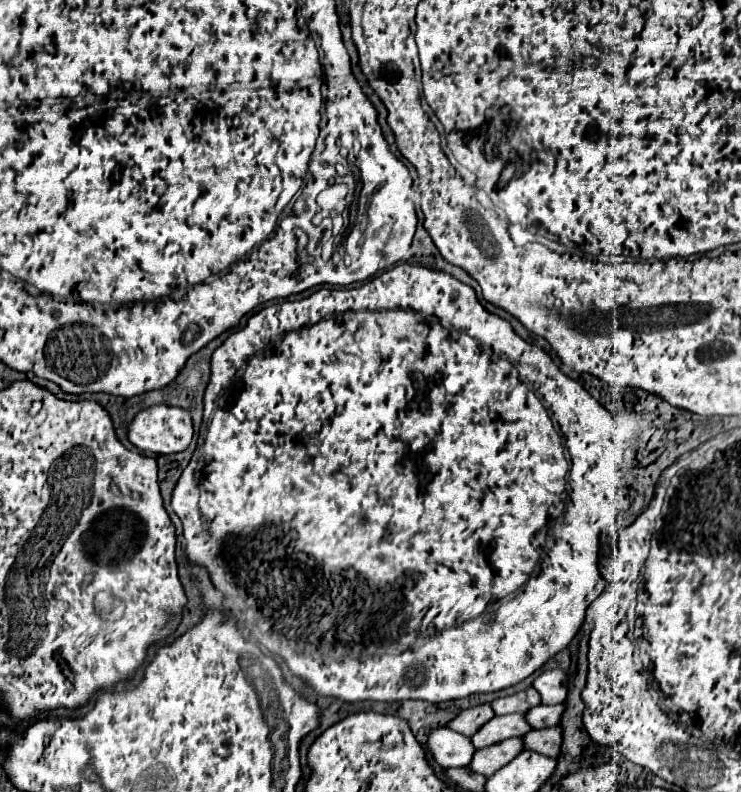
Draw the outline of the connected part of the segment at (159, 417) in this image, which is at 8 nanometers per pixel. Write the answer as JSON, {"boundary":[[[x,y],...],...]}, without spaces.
{"boundary":[[[166,404],[140,410],[128,424],[128,440],[140,450],[158,454],[186,450],[192,434],[190,412]]]}

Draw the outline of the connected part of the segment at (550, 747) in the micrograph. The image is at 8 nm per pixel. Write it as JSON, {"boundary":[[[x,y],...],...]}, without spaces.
{"boundary":[[[540,728],[540,730],[530,730],[524,736],[524,748],[540,752],[550,758],[558,758],[562,746],[562,728]]]}

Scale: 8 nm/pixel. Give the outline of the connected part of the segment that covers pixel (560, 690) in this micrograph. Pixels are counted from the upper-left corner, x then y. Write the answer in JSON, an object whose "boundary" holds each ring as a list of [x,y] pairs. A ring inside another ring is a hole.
{"boundary":[[[556,668],[556,670],[546,670],[534,680],[534,688],[542,696],[542,704],[562,704],[568,694],[568,678],[566,672]]]}

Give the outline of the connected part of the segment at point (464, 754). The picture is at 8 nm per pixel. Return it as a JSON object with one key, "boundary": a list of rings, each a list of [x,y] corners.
{"boundary":[[[450,728],[432,730],[428,738],[428,748],[442,768],[464,768],[472,762],[472,756],[476,752],[470,738]]]}

